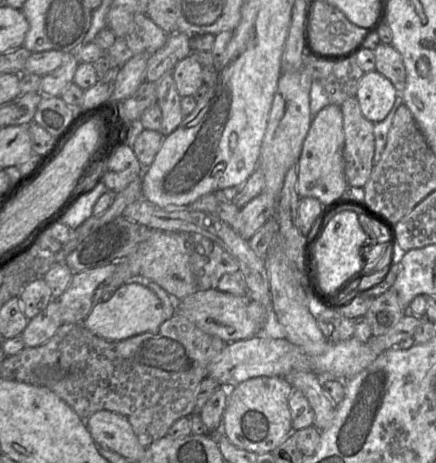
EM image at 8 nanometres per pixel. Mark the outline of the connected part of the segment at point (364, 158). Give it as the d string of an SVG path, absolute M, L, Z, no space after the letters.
M356 96L340 106L343 116L345 176L349 185L364 187L371 176L375 151L374 123L366 119Z

